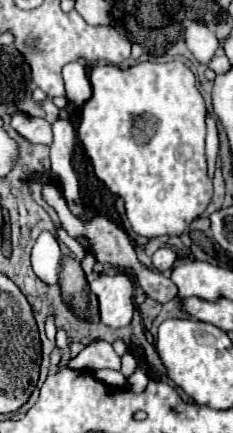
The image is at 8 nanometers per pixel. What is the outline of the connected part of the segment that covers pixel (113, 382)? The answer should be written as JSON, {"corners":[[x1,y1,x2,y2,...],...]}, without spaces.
{"corners":[[92,369,92,375,98,381,102,381,104,385,108,385,108,387,118,389,122,385,122,375,118,371,112,371,112,369]]}

